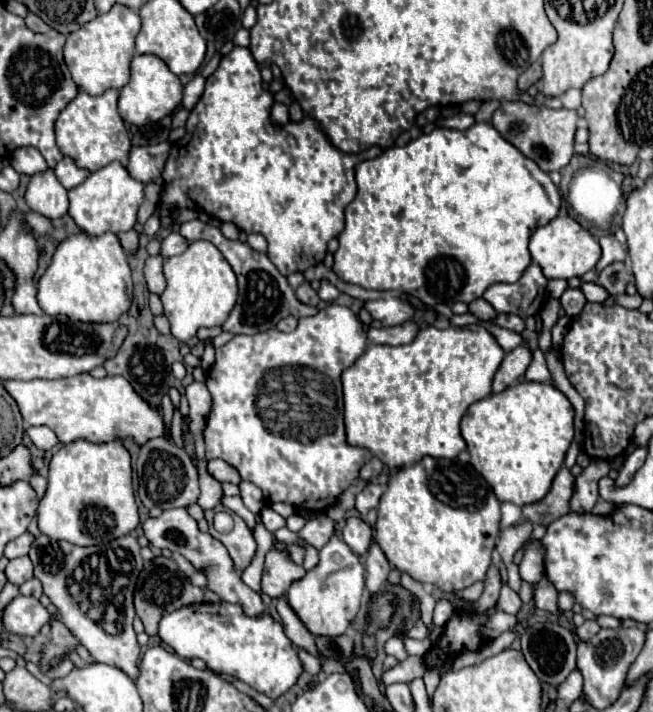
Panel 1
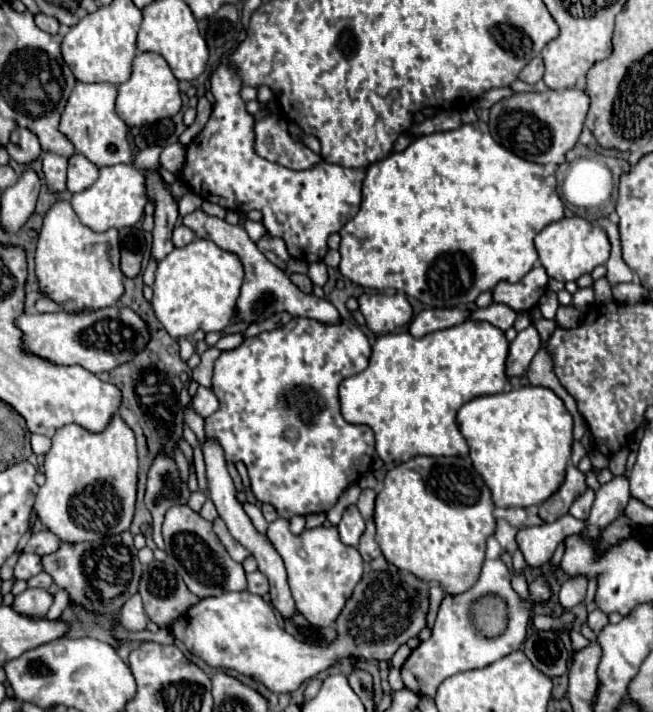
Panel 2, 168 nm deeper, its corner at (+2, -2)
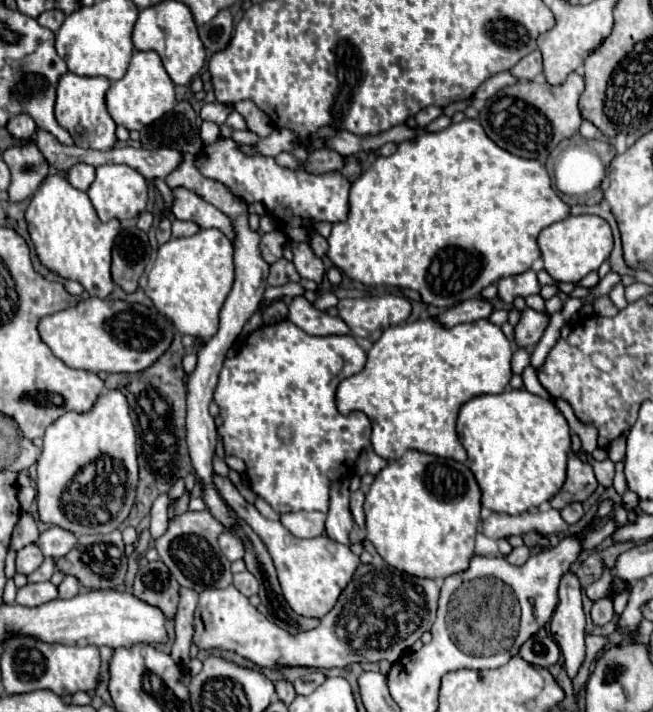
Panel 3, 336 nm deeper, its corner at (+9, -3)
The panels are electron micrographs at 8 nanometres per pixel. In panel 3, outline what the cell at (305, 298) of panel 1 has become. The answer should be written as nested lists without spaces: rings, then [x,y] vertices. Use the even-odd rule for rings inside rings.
[[[280,259],[270,267],[270,275],[268,275],[268,285],[286,285],[288,281],[300,281],[298,271],[294,269],[294,263]]]

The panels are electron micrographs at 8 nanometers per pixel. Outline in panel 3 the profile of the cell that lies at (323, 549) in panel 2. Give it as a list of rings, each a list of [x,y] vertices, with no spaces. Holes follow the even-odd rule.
[[[214,475],[214,483],[218,491],[222,493],[222,497],[226,499],[226,503],[234,509],[234,513],[240,519],[244,519],[268,547],[268,553],[276,565],[276,573],[278,573],[284,599],[292,607],[292,611],[302,617],[322,619],[336,605],[342,589],[350,583],[356,567],[360,565],[360,559],[350,551],[348,545],[330,541],[330,537],[326,535],[312,537],[312,539],[294,537],[280,521],[270,521],[262,517],[254,505],[246,503],[246,499],[236,491],[230,479]]]

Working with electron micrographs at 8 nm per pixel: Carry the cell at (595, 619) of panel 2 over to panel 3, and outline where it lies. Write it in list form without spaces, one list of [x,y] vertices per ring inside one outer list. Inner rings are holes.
[[[608,597],[598,599],[598,601],[592,605],[590,617],[592,617],[592,623],[594,623],[594,625],[606,625],[606,623],[610,623],[610,621],[614,619],[612,599],[608,599]]]

